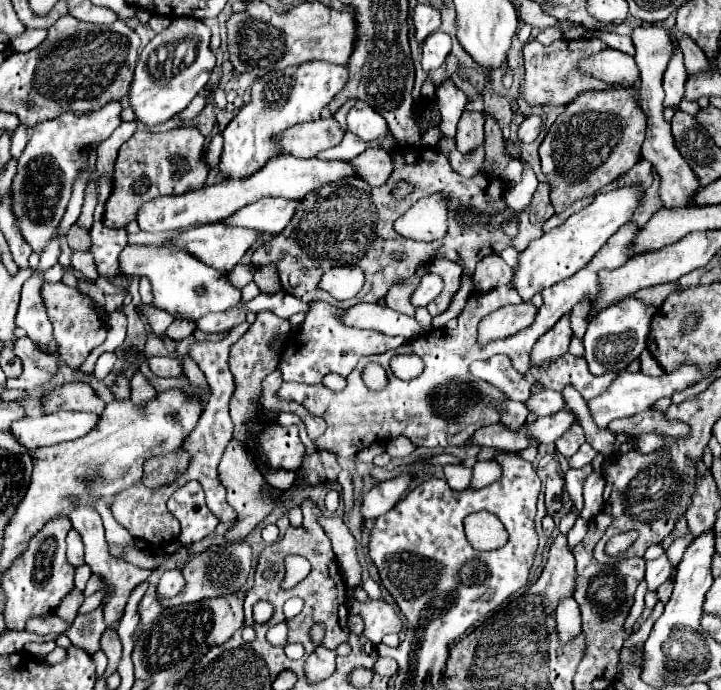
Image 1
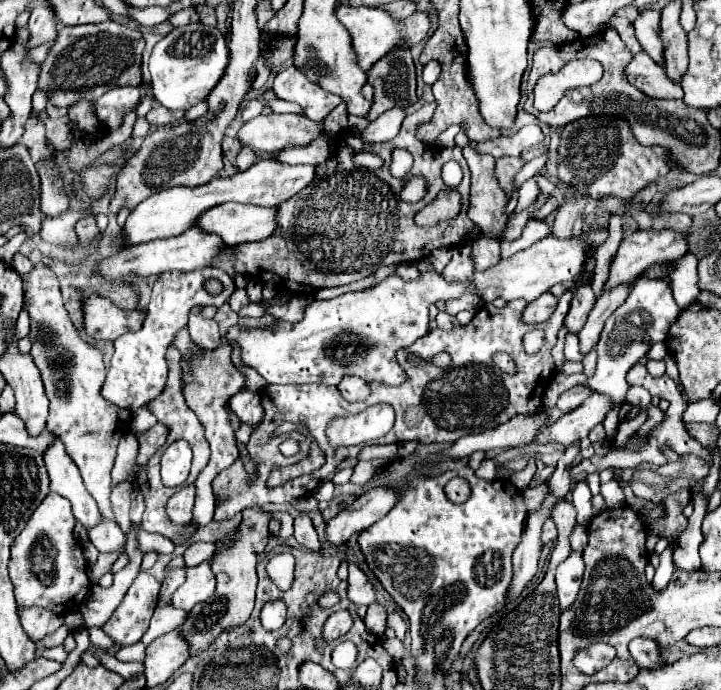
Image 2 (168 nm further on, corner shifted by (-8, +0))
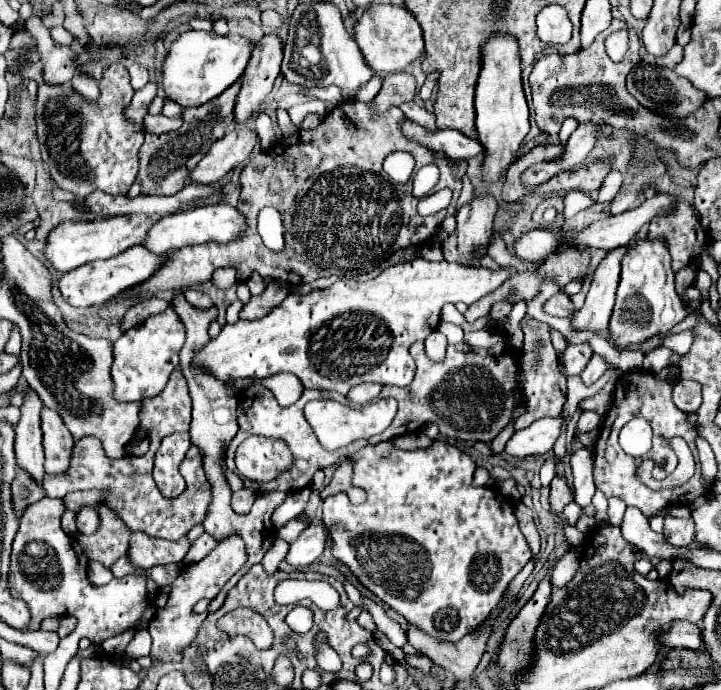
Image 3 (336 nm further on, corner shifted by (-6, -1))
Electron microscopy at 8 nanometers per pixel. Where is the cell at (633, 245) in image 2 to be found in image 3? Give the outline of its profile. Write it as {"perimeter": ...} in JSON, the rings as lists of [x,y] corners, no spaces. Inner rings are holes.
{"perimeter":[[[616,248],[606,254],[606,258],[598,264],[594,272],[594,280],[590,292],[586,296],[584,306],[570,318],[572,328],[602,332],[608,330],[608,320],[612,316],[616,284],[620,280],[620,262],[624,258],[626,248]]]}

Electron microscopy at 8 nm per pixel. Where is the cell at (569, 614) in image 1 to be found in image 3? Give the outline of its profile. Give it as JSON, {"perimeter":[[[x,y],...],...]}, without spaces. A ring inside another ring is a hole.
{"perimeter":[[[568,550],[568,552],[566,552],[566,554],[556,562],[550,582],[552,582],[554,586],[562,588],[562,586],[568,582],[568,578],[572,578],[572,576],[574,576],[574,572],[576,572],[578,564],[580,564],[580,554],[576,554],[576,552]]]}

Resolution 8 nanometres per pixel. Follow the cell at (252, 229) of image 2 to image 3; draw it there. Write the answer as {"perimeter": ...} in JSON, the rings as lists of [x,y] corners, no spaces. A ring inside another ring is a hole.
{"perimeter":[[[214,204],[214,206],[192,208],[192,210],[186,210],[186,212],[180,212],[180,214],[160,218],[156,222],[156,226],[152,226],[152,230],[148,230],[142,246],[146,250],[150,250],[152,254],[168,254],[168,250],[172,252],[176,248],[184,248],[184,246],[192,246],[192,244],[232,242],[244,230],[246,230],[244,216],[236,208],[232,208],[228,204]]]}

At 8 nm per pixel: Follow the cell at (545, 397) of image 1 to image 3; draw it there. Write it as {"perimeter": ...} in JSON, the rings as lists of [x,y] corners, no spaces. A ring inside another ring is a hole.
{"perimeter":[[[594,354],[580,376],[582,376],[582,380],[584,380],[586,386],[592,386],[606,370],[608,370],[608,362],[600,354]]]}

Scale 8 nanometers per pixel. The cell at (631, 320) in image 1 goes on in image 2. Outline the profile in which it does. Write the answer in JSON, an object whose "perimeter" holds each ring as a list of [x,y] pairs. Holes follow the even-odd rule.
{"perimeter":[[[640,277],[634,287],[630,289],[630,295],[628,299],[610,315],[610,319],[606,321],[606,327],[600,335],[600,341],[596,345],[596,351],[598,351],[598,365],[596,365],[596,373],[592,377],[585,376],[584,373],[577,373],[573,375],[566,375],[564,373],[558,373],[550,379],[548,387],[544,393],[542,402],[544,407],[553,407],[556,405],[559,396],[566,390],[572,388],[577,384],[583,384],[598,391],[598,393],[604,393],[608,395],[612,401],[616,401],[616,409],[610,411],[606,415],[602,425],[606,431],[606,441],[612,445],[614,439],[616,439],[616,433],[618,433],[618,426],[620,424],[618,418],[618,409],[622,405],[622,401],[626,401],[626,391],[628,391],[628,383],[626,383],[626,373],[630,371],[630,367],[634,367],[646,353],[648,349],[658,343],[658,341],[664,341],[666,339],[666,333],[670,329],[670,323],[676,321],[680,313],[680,307],[676,305],[674,297],[672,297],[672,291],[668,287],[666,281],[660,281],[660,279],[646,279],[646,277]]]}

